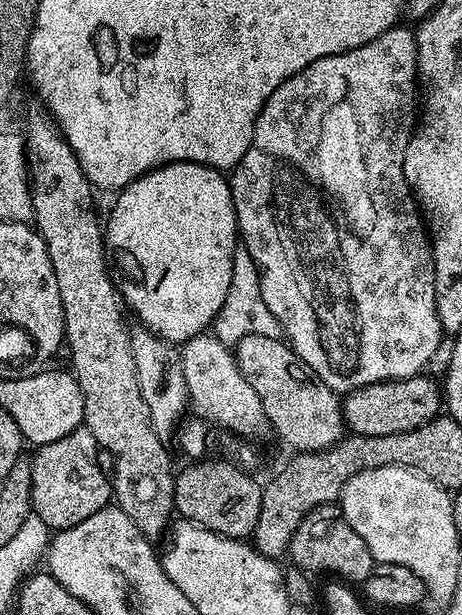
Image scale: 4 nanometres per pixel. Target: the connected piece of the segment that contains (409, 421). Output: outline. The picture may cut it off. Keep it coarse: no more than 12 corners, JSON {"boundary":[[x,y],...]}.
{"boundary":[[420,373],[346,392],[348,432],[383,437],[441,411],[441,387]]}

